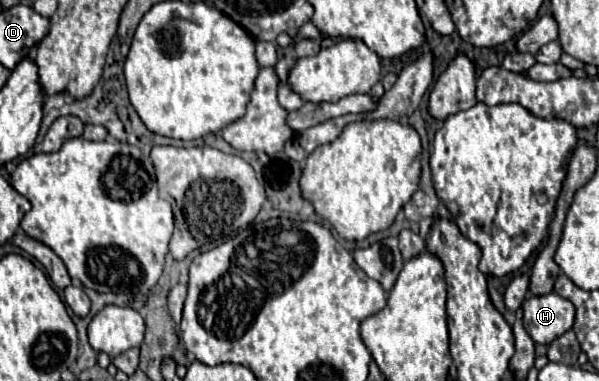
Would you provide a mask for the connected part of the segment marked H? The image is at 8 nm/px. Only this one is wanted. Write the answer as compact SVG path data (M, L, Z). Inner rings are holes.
M556 293L528 297L522 303L522 311L526 333L542 345L572 329L574 323L574 305Z

